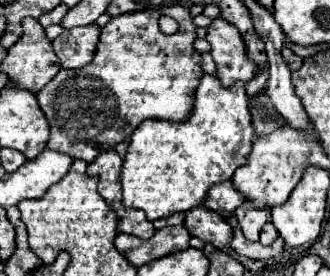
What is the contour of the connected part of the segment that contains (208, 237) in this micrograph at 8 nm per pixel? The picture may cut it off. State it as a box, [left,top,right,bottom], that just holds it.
[184,206,232,250]

